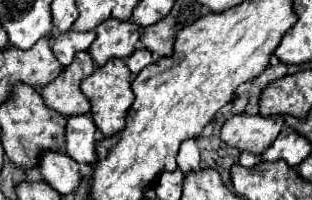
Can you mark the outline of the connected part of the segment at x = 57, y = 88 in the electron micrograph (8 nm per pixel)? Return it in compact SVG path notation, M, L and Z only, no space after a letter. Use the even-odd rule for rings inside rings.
M77 52L77 60L73 60L73 64L65 68L53 80L53 84L49 84L49 88L41 88L41 96L45 104L63 116L77 116L77 114L87 116L91 112L91 104L83 96L79 84L93 70L95 70L95 64L89 52Z

